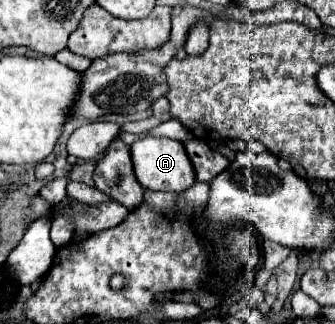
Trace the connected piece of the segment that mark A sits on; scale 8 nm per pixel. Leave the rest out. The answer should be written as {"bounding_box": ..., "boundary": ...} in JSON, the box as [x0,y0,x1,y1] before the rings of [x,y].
{"bounding_box":[132,137,196,191],"boundary":[[[144,137],[132,145],[132,161],[136,179],[144,189],[152,191],[186,191],[190,185],[194,185],[196,175],[192,161],[188,159],[188,153],[180,141],[166,139],[166,137]]]}

